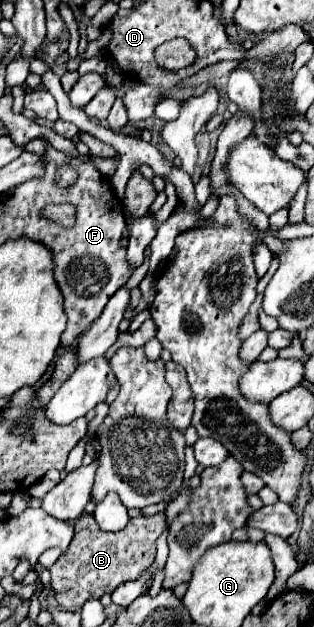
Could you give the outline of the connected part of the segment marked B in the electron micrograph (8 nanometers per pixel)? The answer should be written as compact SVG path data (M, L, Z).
M84 513L74 527L78 529L74 541L70 543L68 551L62 553L60 559L50 567L56 601L66 611L80 611L88 599L100 599L104 593L112 593L116 585L136 579L154 563L156 539L168 525L164 513L158 513L152 517L130 519L126 529L118 533L106 533L96 525L92 515Z

